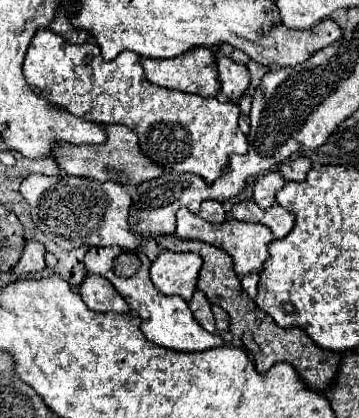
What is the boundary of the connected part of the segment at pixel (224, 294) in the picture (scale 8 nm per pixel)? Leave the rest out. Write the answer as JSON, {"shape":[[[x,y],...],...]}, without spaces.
{"shape":[[[165,236],[159,240],[159,246],[171,252],[197,252],[203,258],[203,268],[199,272],[199,284],[197,288],[207,296],[207,300],[211,304],[217,304],[221,308],[225,308],[225,312],[231,318],[231,334],[241,338],[243,346],[247,352],[251,352],[253,356],[253,364],[257,368],[259,374],[265,374],[271,366],[279,364],[279,362],[287,362],[295,368],[295,372],[299,374],[299,378],[303,380],[303,384],[313,390],[313,392],[325,392],[325,388],[331,388],[331,384],[335,382],[339,364],[341,364],[341,354],[331,352],[331,350],[323,350],[319,348],[301,328],[279,328],[275,324],[275,320],[265,314],[241,288],[239,278],[233,270],[233,260],[227,252],[205,244],[205,242],[197,242],[197,240],[177,240],[177,236]]]}

